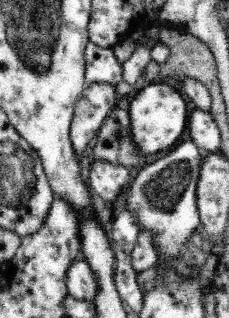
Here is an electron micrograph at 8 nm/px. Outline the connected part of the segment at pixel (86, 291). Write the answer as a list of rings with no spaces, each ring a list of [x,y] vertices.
[[[81,260],[76,262],[68,272],[68,291],[72,298],[94,302],[100,292],[99,277],[90,263]]]

